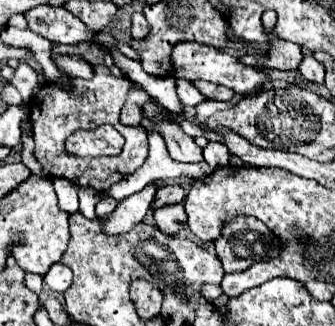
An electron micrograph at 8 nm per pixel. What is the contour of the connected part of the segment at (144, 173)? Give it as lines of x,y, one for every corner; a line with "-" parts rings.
152,131
152,133
148,133
148,157
146,157
144,165
140,169
136,169
132,175
114,183
102,195
122,201
122,199
130,197
132,193
142,191
148,183
158,181
158,179
176,179
180,175
188,175
192,179
198,179
198,177
204,177
204,175
210,175
210,173
212,173
212,169
206,161
176,163
174,159
170,159
170,155
164,147
164,141
160,139
160,133

